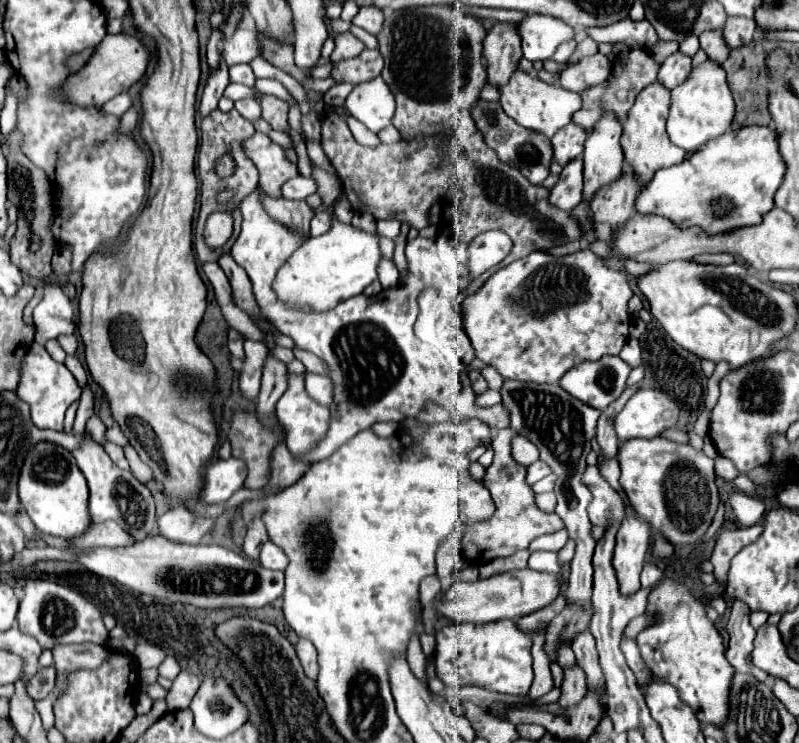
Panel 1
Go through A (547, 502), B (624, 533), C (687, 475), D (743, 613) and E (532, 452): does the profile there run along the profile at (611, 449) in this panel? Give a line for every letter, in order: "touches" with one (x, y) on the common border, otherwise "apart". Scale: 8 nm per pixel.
A: apart
B: apart
C: touches (618, 450)
D: apart
E: apart

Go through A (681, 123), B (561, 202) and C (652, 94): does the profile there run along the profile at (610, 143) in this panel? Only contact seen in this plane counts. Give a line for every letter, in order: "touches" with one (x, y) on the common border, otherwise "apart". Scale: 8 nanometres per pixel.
A: apart
B: touches (582, 177)
C: touches (621, 146)

